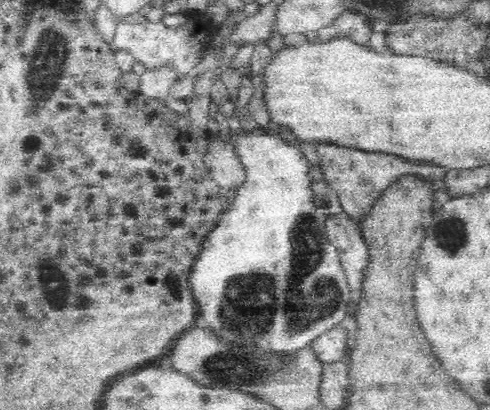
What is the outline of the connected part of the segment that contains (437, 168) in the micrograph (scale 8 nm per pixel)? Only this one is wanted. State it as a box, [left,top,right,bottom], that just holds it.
[316,143,448,224]

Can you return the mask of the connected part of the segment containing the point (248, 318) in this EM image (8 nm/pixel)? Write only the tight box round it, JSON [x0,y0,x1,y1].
[189,126,351,364]

